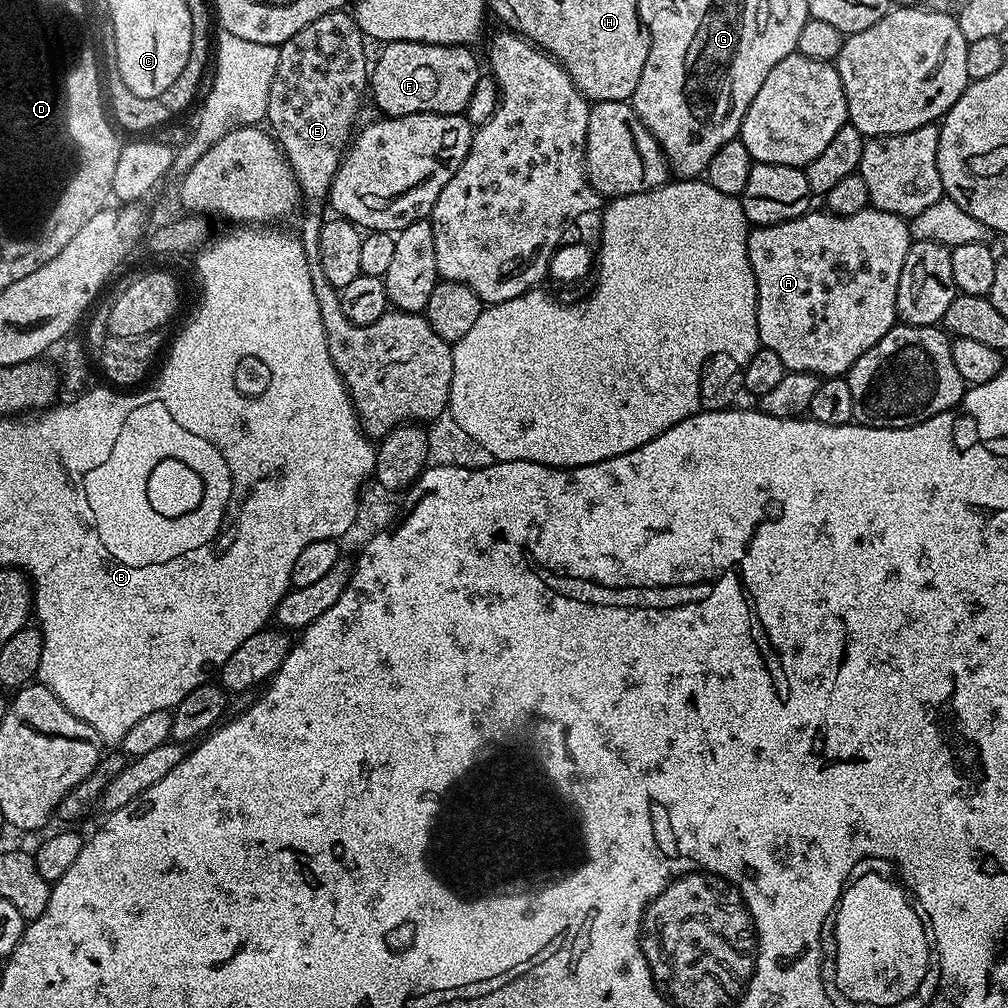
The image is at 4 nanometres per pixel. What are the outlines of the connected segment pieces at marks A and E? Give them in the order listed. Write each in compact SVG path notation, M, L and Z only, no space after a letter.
M866 207L858 210L858 214L850 214L849 216L837 216L834 212L827 210L810 210L804 216L794 218L790 222L782 222L781 224L761 224L753 227L748 234L748 253L750 254L750 270L754 270L754 278L756 279L756 321L758 322L758 334L760 335L761 345L770 350L774 350L774 354L778 354L778 358L782 358L785 369L789 372L812 372L815 376L827 378L830 376L844 376L852 367L854 362L858 362L858 358L862 358L862 354L866 354L866 350L870 350L870 346L874 346L884 337L884 335L895 326L898 322L896 307L898 306L898 278L902 278L902 262L906 262L906 254L912 245L912 229L909 221L898 214L890 214L886 210L878 210L874 207Z
M341 10L323 15L317 21L312 22L309 26L303 27L293 38L287 39L282 45L279 45L279 62L276 68L275 76L269 90L269 99L267 100L266 122L270 125L269 129L276 137L277 143L284 151L284 156L288 159L288 164L291 166L295 180L299 184L302 197L302 207L300 215L300 229L298 235L303 244L303 250L306 253L306 266L310 269L310 278L314 282L314 298L318 298L318 310L322 314L322 326L326 330L326 342L330 350L330 358L334 362L334 366L338 370L338 374L344 380L344 385L348 387L348 397L351 398L352 404L356 408L356 417L360 419L361 426L364 427L364 433L370 438L383 438L389 436L395 428L402 424L411 424L413 422L431 422L437 420L439 416L445 415L448 407L448 399L450 398L450 386L452 385L452 375L454 374L454 358L452 357L453 345L447 344L442 338L438 338L438 334L434 334L434 326L430 326L427 316L418 312L402 312L399 310L389 310L384 313L382 318L378 318L369 324L355 324L350 318L346 318L346 314L342 310L342 302L340 301L340 293L326 278L326 273L322 270L322 254L321 254L321 230L327 217L326 206L328 207L331 197L332 184L336 178L337 170L340 168L340 162L344 157L344 153L351 139L352 126L356 120L356 116L362 106L362 98L366 96L368 83L370 80L370 64L366 62L366 40L360 27L356 24L355 17L347 11Z

